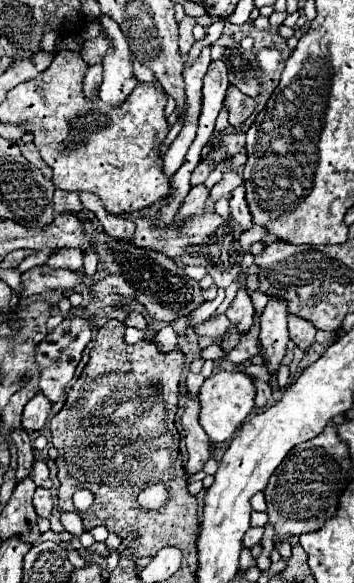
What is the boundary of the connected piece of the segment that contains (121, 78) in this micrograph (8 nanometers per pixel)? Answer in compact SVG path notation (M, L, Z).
M100 16L100 20L106 28L106 36L112 38L112 46L108 48L102 62L104 80L98 98L110 106L120 106L128 100L132 90L138 86L138 80L134 76L134 66L132 66L134 60L118 24L114 24L108 16Z

